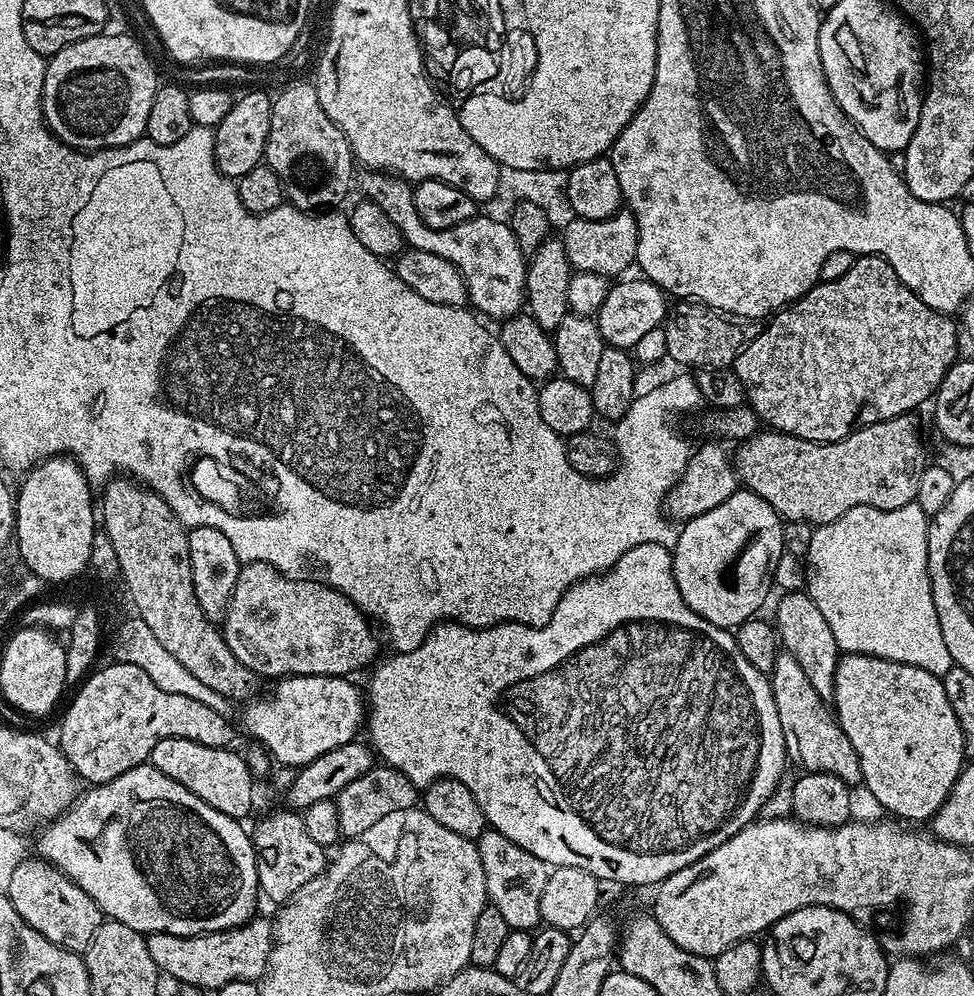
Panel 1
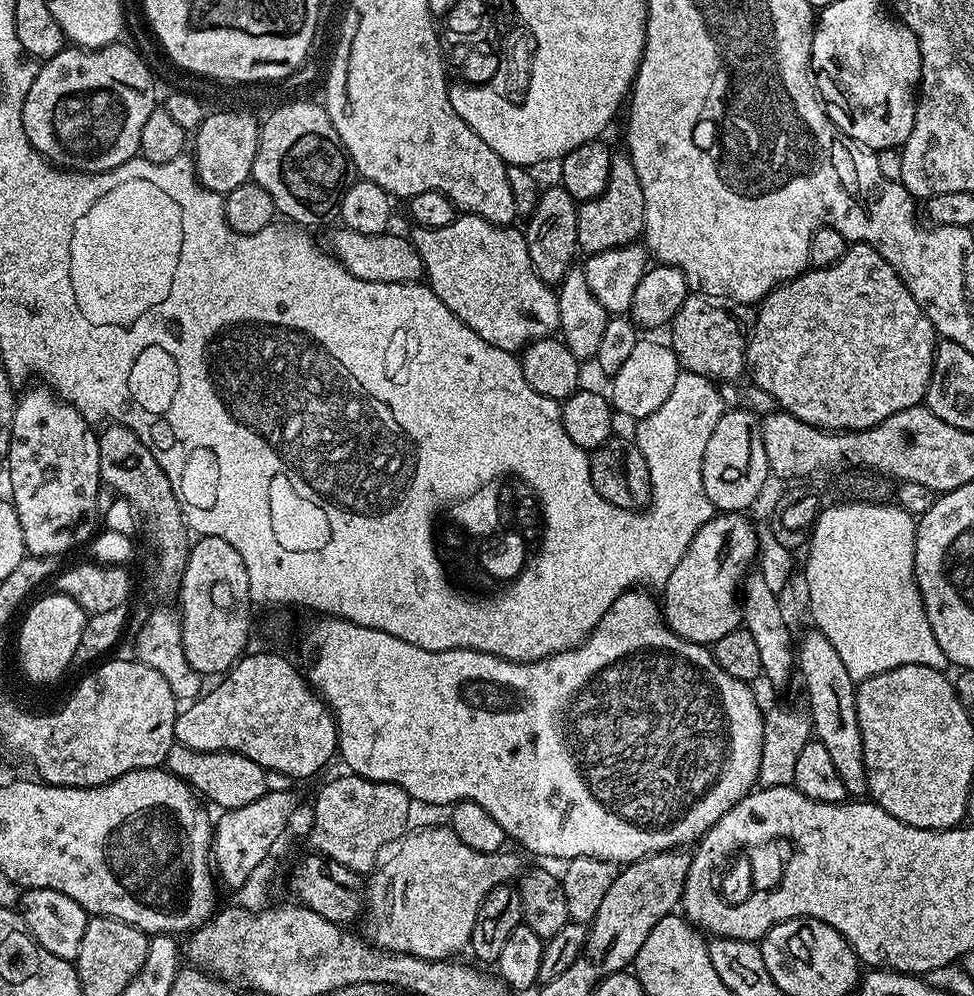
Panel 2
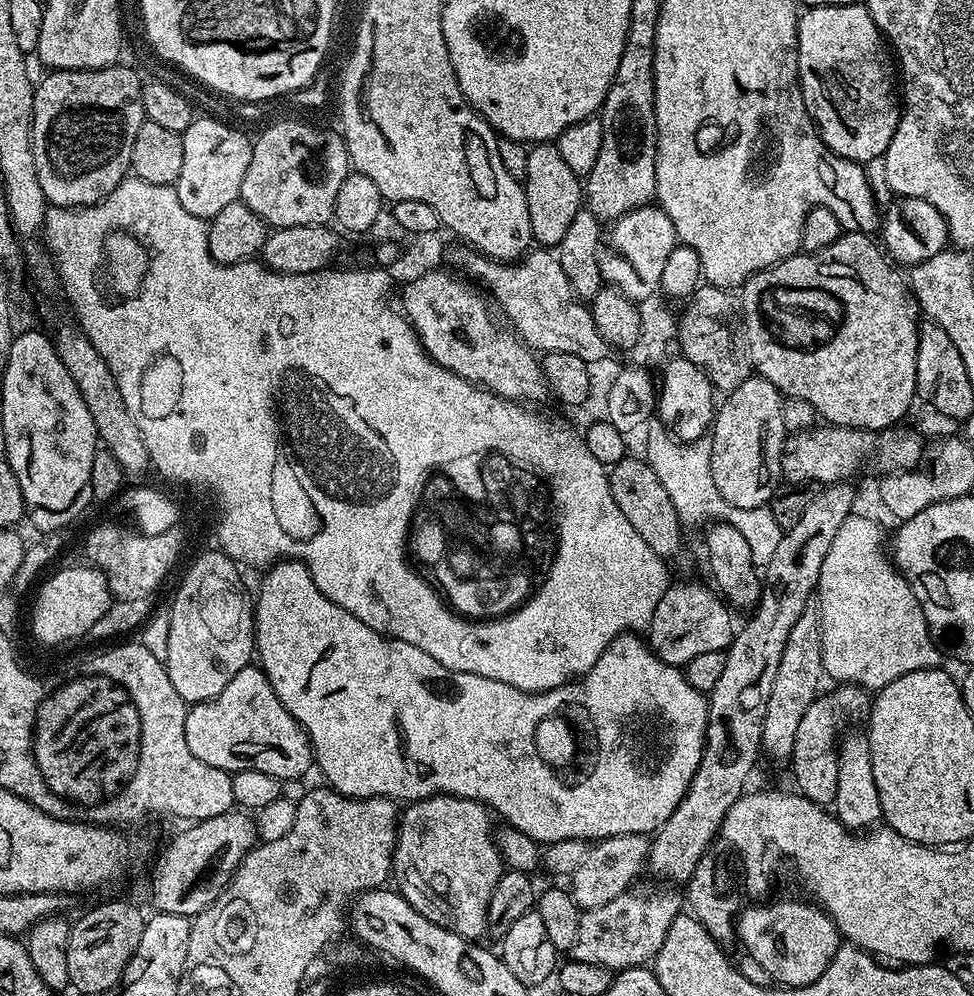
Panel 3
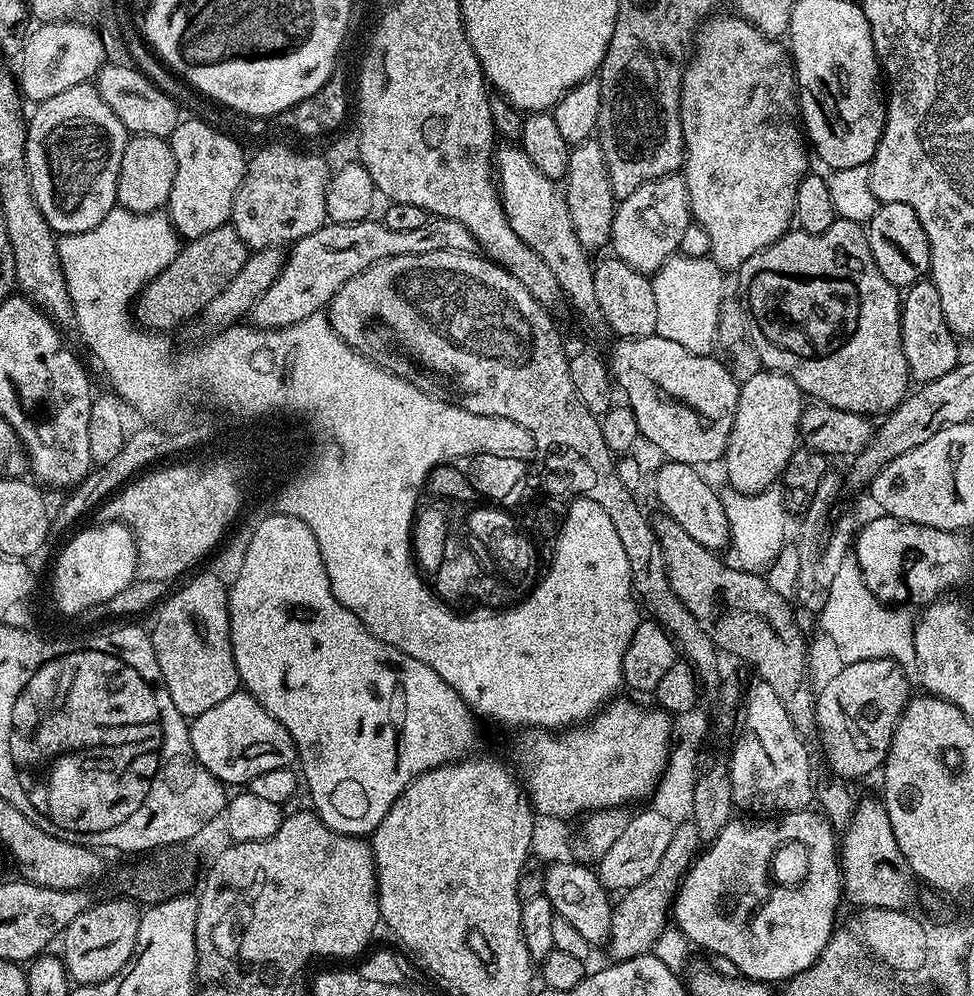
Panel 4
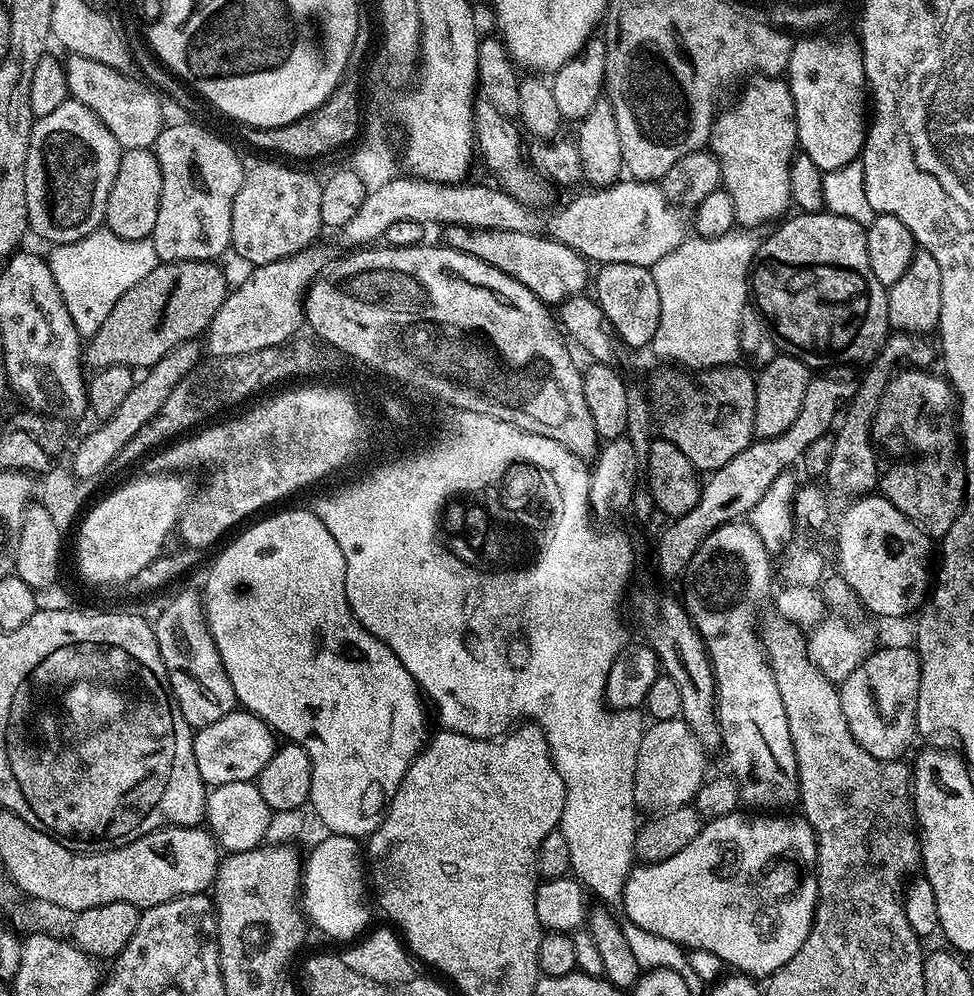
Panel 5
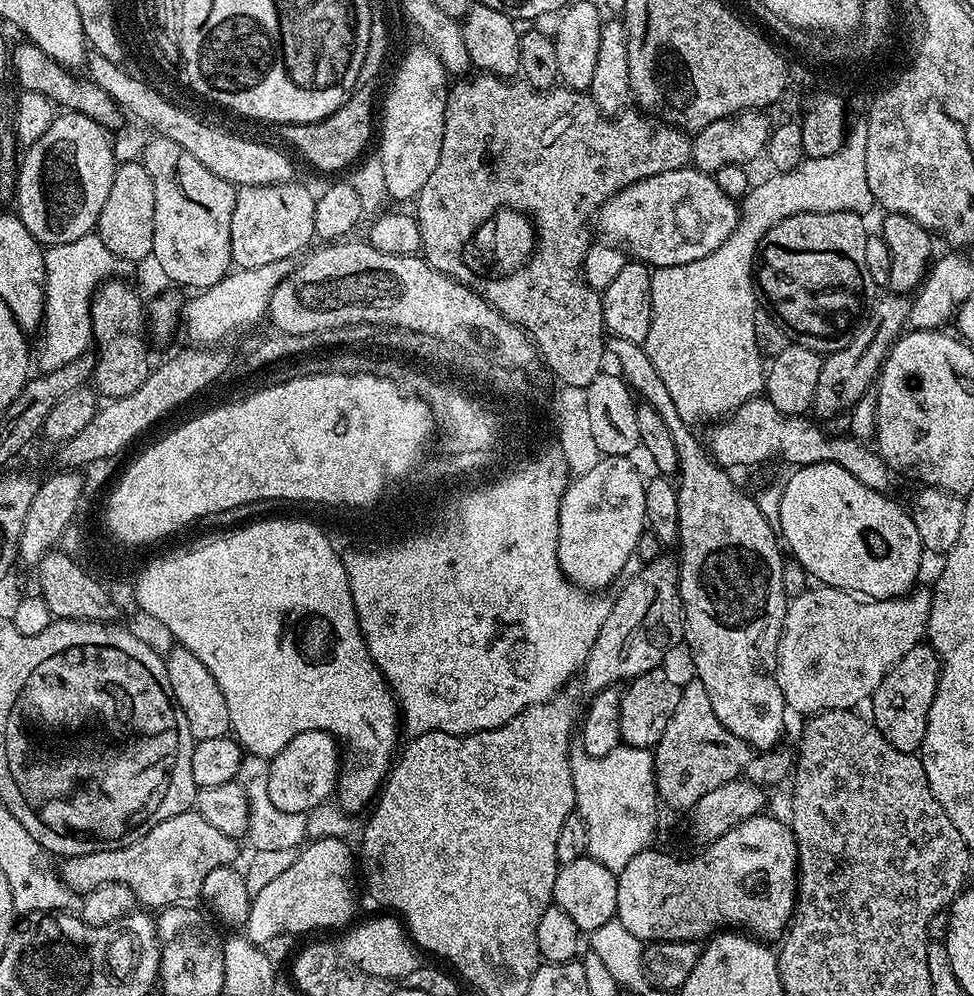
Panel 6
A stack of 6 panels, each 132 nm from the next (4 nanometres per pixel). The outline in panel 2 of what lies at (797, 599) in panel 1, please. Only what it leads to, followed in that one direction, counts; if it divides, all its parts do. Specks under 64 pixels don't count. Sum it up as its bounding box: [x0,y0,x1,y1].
[798,630,868,798]

